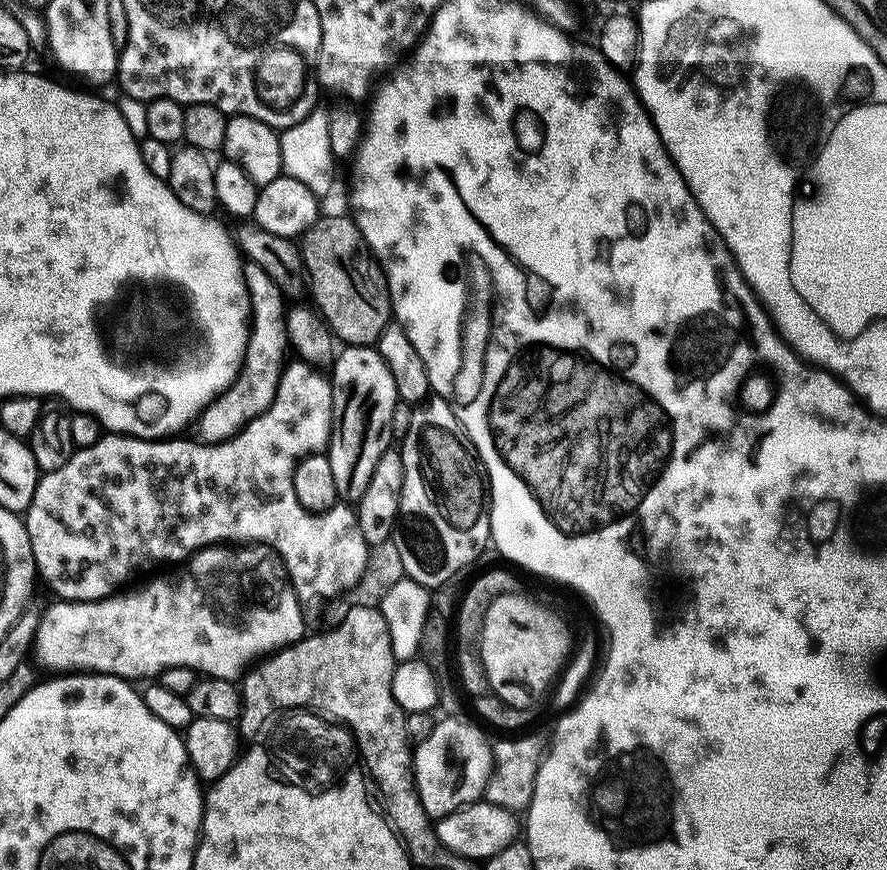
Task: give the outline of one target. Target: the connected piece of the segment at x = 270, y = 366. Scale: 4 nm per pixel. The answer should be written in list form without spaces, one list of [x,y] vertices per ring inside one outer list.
[[[244,264],[244,281],[248,286],[248,296],[252,299],[252,318],[248,336],[248,349],[244,355],[244,365],[240,375],[210,407],[198,417],[199,439],[205,444],[220,444],[231,436],[237,436],[254,418],[261,416],[271,406],[276,397],[280,376],[286,367],[284,355],[289,355],[290,345],[286,330],[286,298],[278,286],[257,264]]]

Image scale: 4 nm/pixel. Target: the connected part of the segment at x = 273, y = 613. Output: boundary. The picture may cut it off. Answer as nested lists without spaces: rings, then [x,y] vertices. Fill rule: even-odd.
[[[250,544],[247,546],[213,546],[202,548],[200,551],[189,556],[179,565],[180,572],[173,576],[160,576],[133,592],[121,591],[119,594],[107,596],[105,600],[77,600],[75,602],[55,602],[48,609],[43,609],[40,624],[36,628],[34,641],[34,656],[40,659],[44,668],[49,668],[52,674],[99,674],[101,676],[119,676],[121,680],[137,682],[147,681],[149,678],[159,677],[167,668],[190,668],[197,674],[205,677],[213,676],[233,682],[239,681],[261,658],[279,650],[288,644],[295,644],[305,635],[304,611],[292,589],[292,582],[288,579],[288,572],[284,568],[284,562],[277,556],[273,548],[267,544]]]

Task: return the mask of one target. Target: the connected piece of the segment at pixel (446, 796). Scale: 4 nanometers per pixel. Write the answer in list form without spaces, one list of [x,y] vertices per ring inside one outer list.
[[[460,716],[437,719],[434,730],[430,730],[430,738],[415,745],[412,771],[416,773],[416,789],[428,816],[449,816],[483,797],[492,773],[493,741],[487,740],[485,729],[476,724]]]

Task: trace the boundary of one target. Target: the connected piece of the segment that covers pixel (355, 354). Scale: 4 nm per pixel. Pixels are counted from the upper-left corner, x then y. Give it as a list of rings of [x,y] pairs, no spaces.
[[[362,344],[344,346],[337,351],[336,359],[330,369],[332,381],[332,439],[328,441],[326,455],[330,462],[330,470],[334,474],[334,486],[338,486],[338,497],[345,505],[355,506],[360,503],[362,494],[366,494],[366,486],[370,486],[370,477],[374,474],[374,466],[378,466],[378,458],[390,447],[388,431],[392,428],[392,415],[396,412],[398,397],[394,390],[394,378],[390,378],[390,370],[380,357],[375,347]]]

